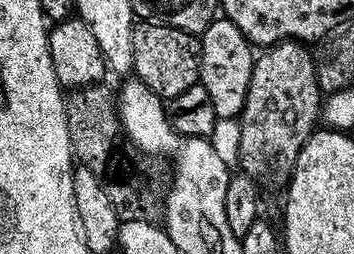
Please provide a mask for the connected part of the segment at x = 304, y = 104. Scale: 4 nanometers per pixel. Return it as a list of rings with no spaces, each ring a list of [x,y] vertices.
[[[281,40],[262,52],[265,53],[253,61],[251,86],[239,117],[241,137],[237,140],[237,152],[246,173],[266,172],[285,182],[299,158],[299,150],[303,150],[307,138],[318,127],[323,93],[315,78],[313,53],[302,41]]]

